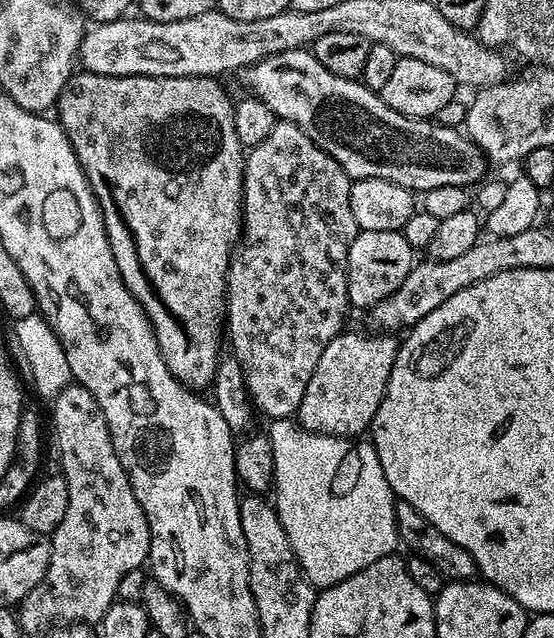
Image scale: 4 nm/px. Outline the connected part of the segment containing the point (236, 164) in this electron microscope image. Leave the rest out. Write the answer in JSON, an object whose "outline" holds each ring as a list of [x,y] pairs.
{"outline":[[[79,70],[72,75],[70,82],[67,83],[65,90],[59,95],[57,105],[57,122],[63,127],[63,133],[69,138],[69,142],[73,146],[73,150],[77,154],[77,158],[81,162],[81,170],[87,176],[93,168],[93,180],[95,185],[91,188],[97,188],[96,200],[105,202],[100,205],[99,212],[103,216],[104,228],[109,238],[109,246],[113,250],[113,258],[117,262],[117,270],[121,274],[121,278],[125,282],[125,286],[133,294],[133,298],[143,307],[143,312],[147,316],[147,320],[151,323],[151,329],[155,331],[157,338],[157,346],[161,350],[161,354],[165,358],[165,366],[179,380],[180,384],[186,384],[192,390],[200,390],[199,388],[210,389],[215,379],[215,365],[221,359],[221,351],[219,347],[225,344],[225,317],[227,314],[227,268],[231,265],[233,259],[233,249],[241,240],[241,217],[243,215],[243,161],[245,159],[245,149],[241,141],[237,138],[237,126],[233,126],[233,116],[235,109],[233,107],[233,96],[230,96],[225,89],[222,88],[220,81],[213,76],[102,76],[101,74],[93,74],[86,70]]]}

